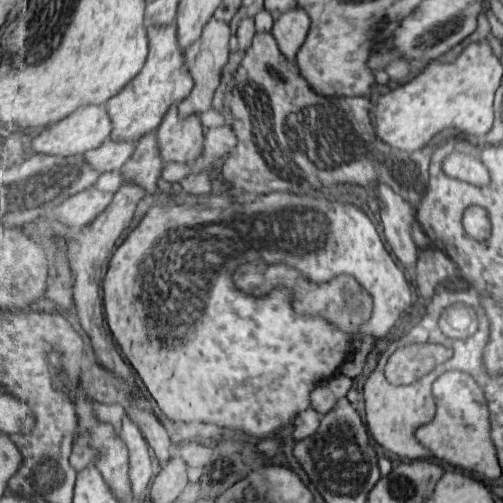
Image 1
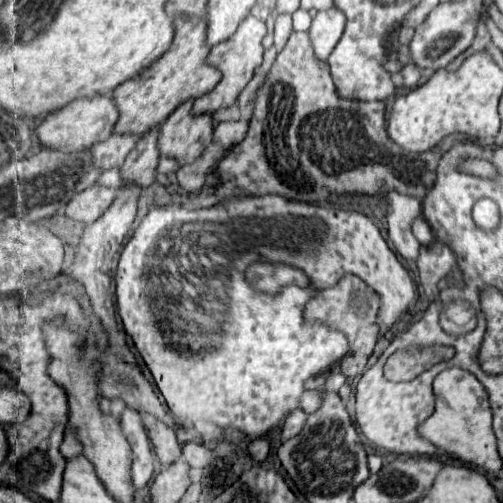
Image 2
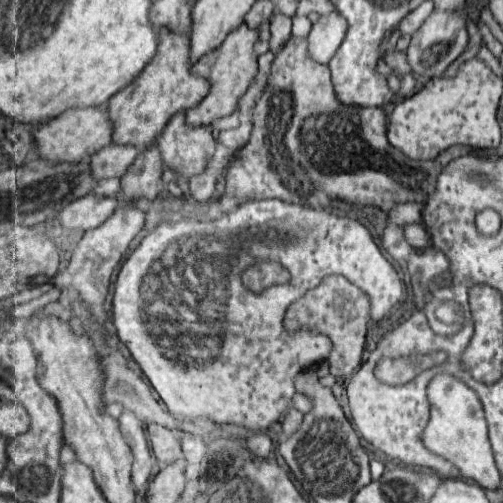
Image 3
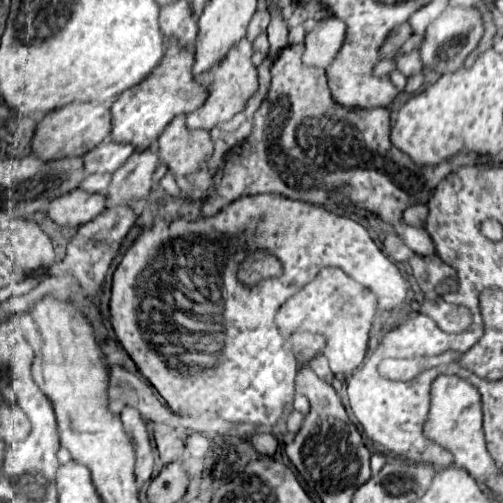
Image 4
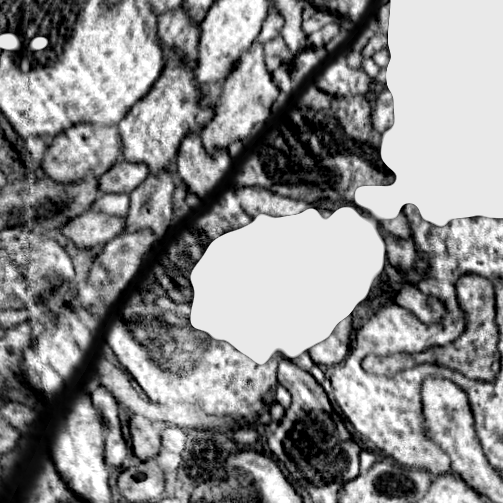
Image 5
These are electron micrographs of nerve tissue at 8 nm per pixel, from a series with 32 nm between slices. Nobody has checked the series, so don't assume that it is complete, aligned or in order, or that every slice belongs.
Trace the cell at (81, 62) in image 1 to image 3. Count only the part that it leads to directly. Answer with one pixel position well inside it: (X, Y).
(71, 34)

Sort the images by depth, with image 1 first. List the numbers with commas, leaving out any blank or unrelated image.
1, 2, 3, 4, 5

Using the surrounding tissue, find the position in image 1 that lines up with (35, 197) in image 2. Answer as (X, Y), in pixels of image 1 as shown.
(18, 201)

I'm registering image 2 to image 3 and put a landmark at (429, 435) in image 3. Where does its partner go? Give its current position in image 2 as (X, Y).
(433, 426)

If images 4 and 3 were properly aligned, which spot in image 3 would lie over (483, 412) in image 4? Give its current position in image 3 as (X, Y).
(486, 421)

